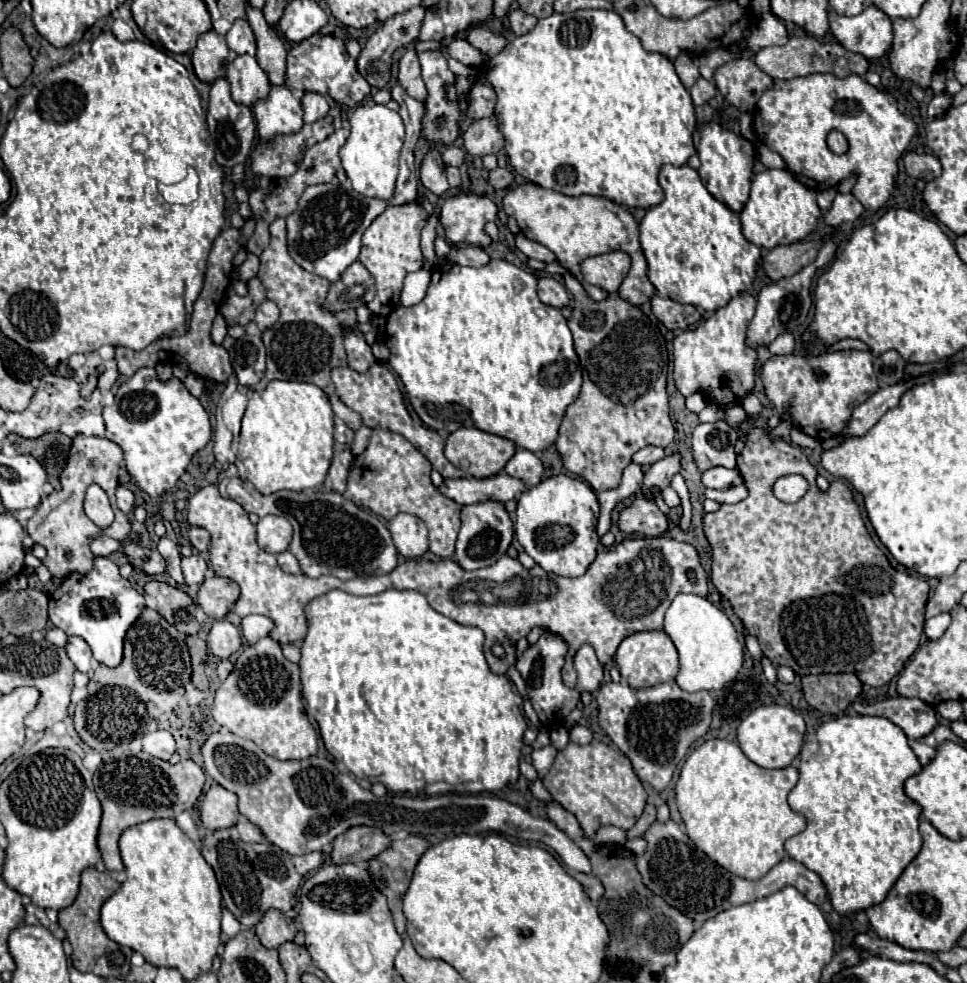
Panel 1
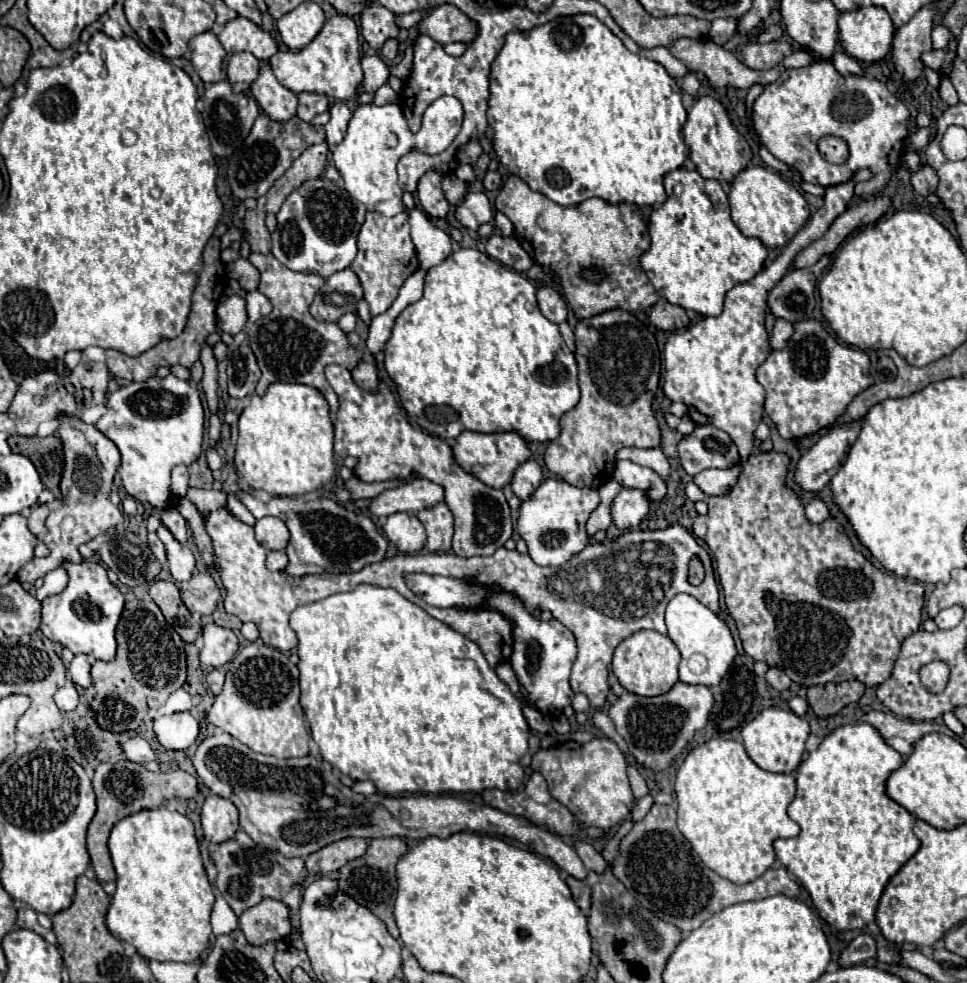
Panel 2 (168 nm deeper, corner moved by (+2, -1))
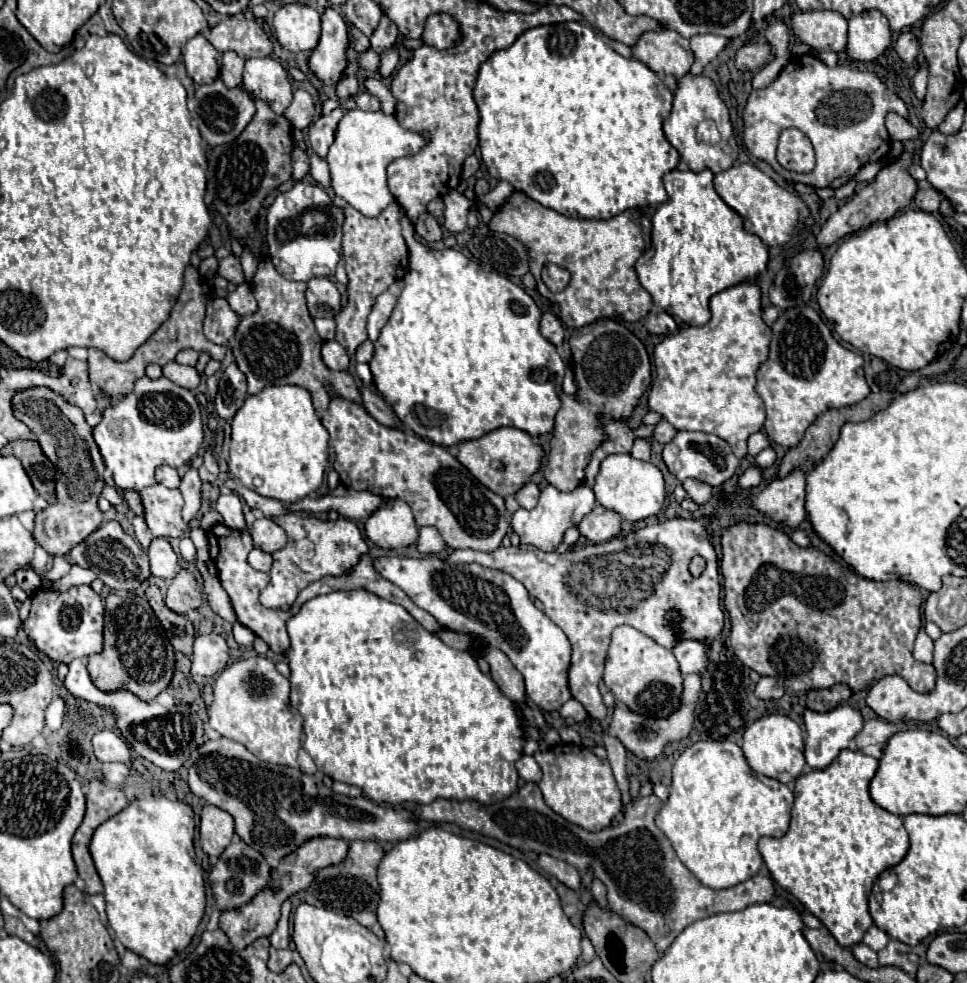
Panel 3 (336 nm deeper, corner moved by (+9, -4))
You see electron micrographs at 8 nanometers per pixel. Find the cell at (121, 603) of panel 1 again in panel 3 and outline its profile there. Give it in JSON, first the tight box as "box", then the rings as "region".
{"box":[23,586,103,664],"region":[[[75,586],[67,592],[39,588],[31,596],[31,612],[23,630],[39,652],[55,662],[69,664],[75,658],[85,658],[103,650],[103,612],[101,596],[89,586]]]}

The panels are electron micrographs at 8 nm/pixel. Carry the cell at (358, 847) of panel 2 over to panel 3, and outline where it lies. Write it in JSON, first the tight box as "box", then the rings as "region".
{"box":[219,836,347,948],"region":[[[319,836],[313,840],[307,840],[305,844],[301,844],[301,848],[297,848],[297,852],[291,852],[289,856],[285,856],[285,860],[279,860],[277,868],[271,870],[271,880],[269,886],[263,888],[249,904],[243,904],[241,908],[233,908],[233,910],[225,910],[221,912],[219,918],[219,928],[229,936],[231,944],[235,948],[245,948],[249,946],[253,940],[257,940],[259,936],[271,936],[271,932],[277,926],[279,920],[279,910],[281,904],[291,898],[291,894],[297,894],[299,890],[305,890],[315,874],[327,866],[339,864],[341,860],[345,860],[347,856],[347,842],[345,840],[337,840],[337,838],[327,838],[327,836]]]}

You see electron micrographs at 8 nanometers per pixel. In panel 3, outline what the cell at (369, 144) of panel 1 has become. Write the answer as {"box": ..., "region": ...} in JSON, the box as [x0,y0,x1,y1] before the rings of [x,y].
{"box":[327,110,425,216],"region":[[[347,110],[335,130],[335,140],[329,146],[327,164],[331,172],[331,188],[347,204],[359,210],[363,216],[379,216],[395,198],[387,188],[387,166],[395,158],[419,152],[425,146],[425,138],[417,132],[401,128],[395,116],[383,112]]]}

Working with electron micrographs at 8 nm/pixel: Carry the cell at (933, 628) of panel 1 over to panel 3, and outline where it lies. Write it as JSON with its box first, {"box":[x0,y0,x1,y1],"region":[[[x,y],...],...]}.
{"box":[913,630,933,664],"region":[[[925,630],[919,632],[917,640],[915,640],[915,650],[913,650],[913,658],[923,662],[923,664],[931,664],[933,662],[933,640],[925,634]]]}

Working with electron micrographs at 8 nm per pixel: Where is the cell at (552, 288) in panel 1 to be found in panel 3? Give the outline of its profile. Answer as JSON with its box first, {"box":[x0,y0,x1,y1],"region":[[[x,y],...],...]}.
{"box":[541,312,563,346],"region":[[[545,312],[541,318],[541,334],[555,346],[563,344],[563,328],[551,312]]]}

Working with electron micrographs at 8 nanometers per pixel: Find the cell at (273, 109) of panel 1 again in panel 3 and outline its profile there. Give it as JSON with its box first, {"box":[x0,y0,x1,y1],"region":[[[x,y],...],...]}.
{"box":[243,56,293,114],"region":[[[271,56],[245,60],[243,86],[255,98],[265,100],[277,114],[283,114],[293,100],[289,74],[281,62]]]}

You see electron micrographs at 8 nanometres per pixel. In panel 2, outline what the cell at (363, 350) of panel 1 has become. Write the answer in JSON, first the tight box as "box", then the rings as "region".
{"box":[352,361,378,391],"region":[[[360,361],[354,369],[352,369],[352,377],[354,381],[366,389],[366,391],[374,391],[374,387],[378,385],[378,373],[376,373],[376,367],[366,363],[366,361]]]}

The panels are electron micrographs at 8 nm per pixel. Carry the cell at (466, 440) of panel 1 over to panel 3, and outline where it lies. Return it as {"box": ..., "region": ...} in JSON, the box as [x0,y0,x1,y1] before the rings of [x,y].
{"box":[457,428,543,496],"region":[[[497,428],[477,440],[461,442],[457,460],[489,490],[499,496],[511,496],[523,488],[531,476],[541,468],[543,448],[531,438],[531,434],[519,428]]]}

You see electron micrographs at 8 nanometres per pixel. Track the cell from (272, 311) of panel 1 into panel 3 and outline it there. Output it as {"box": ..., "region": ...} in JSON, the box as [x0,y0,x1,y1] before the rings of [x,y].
{"box":[227,284,257,316],"region":[[[239,284],[233,292],[229,292],[227,302],[233,308],[233,312],[237,312],[237,316],[247,316],[257,310],[257,302],[249,284]]]}

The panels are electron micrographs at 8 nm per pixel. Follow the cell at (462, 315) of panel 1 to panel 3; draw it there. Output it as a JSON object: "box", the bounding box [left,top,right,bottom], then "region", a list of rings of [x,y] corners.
{"box":[369,210,565,446],"region":[[[401,210],[401,230],[403,230],[403,238],[405,238],[407,248],[409,248],[409,272],[403,278],[405,288],[403,288],[401,296],[397,298],[397,304],[393,308],[393,314],[391,314],[389,322],[383,326],[383,330],[379,334],[379,340],[375,342],[375,354],[369,362],[373,378],[375,378],[375,388],[391,404],[391,408],[395,410],[395,414],[399,416],[403,426],[411,428],[417,436],[427,438],[427,440],[431,440],[435,444],[441,444],[441,446],[455,446],[463,440],[477,440],[483,434],[495,430],[495,428],[501,428],[501,426],[513,426],[513,428],[529,432],[531,436],[549,434],[553,430],[555,414],[561,406],[559,392],[561,392],[561,380],[563,380],[563,374],[565,374],[565,364],[563,364],[561,356],[557,354],[555,346],[551,342],[547,342],[539,332],[541,310],[537,308],[533,298],[523,288],[513,284],[509,278],[505,278],[497,272],[485,272],[477,262],[469,260],[467,256],[463,256],[461,252],[457,252],[453,248],[433,250],[431,246],[425,246],[423,242],[419,242],[413,236],[413,224],[403,214],[403,210]]]}

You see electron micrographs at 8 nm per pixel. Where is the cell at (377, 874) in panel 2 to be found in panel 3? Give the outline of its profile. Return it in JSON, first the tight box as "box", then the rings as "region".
{"box":[305,840,385,938],"region":[[[353,840],[349,842],[349,854],[341,864],[323,868],[317,872],[313,884],[305,890],[305,902],[327,908],[331,912],[351,916],[361,926],[369,928],[377,938],[385,938],[379,922],[377,922],[377,904],[379,904],[379,884],[377,884],[377,866],[383,858],[383,848],[373,840]]]}

